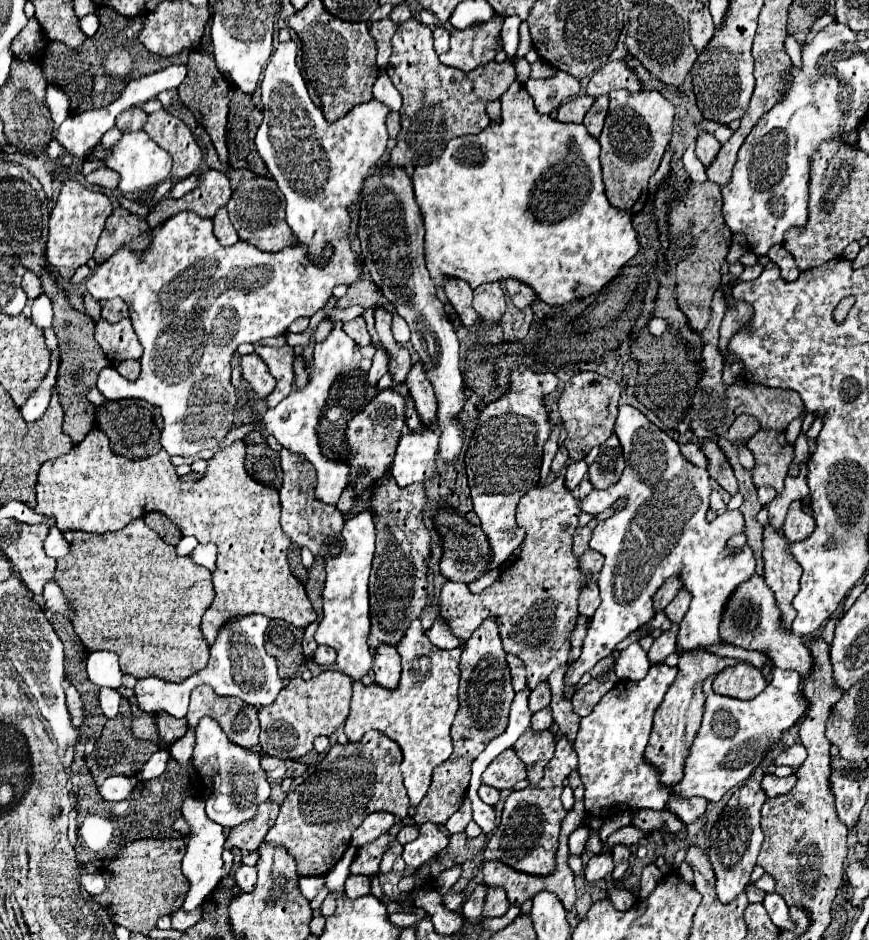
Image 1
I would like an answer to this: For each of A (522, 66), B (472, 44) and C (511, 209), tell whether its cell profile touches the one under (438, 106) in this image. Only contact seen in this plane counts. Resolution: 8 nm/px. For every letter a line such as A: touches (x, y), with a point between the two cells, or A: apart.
A: touches (514, 68)
B: touches (459, 68)
C: touches (449, 141)

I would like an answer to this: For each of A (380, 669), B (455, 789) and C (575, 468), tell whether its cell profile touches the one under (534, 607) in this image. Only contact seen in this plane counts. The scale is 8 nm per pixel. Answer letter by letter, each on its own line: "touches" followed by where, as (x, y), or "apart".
A: apart
B: touches (498, 630)
C: touches (567, 487)

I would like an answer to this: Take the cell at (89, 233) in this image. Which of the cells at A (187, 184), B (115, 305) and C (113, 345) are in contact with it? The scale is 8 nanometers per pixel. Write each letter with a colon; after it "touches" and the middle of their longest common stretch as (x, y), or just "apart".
A: apart
B: apart
C: apart

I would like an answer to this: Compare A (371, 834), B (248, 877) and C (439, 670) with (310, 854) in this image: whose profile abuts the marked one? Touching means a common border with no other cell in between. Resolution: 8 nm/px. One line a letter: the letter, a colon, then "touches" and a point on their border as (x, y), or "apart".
A: touches (368, 815)
B: apart
C: touches (401, 753)

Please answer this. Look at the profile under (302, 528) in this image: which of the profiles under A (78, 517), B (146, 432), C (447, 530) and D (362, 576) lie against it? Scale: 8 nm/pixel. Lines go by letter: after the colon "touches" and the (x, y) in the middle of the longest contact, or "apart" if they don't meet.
A: touches (280, 516)
B: apart
C: apart
D: touches (343, 544)

